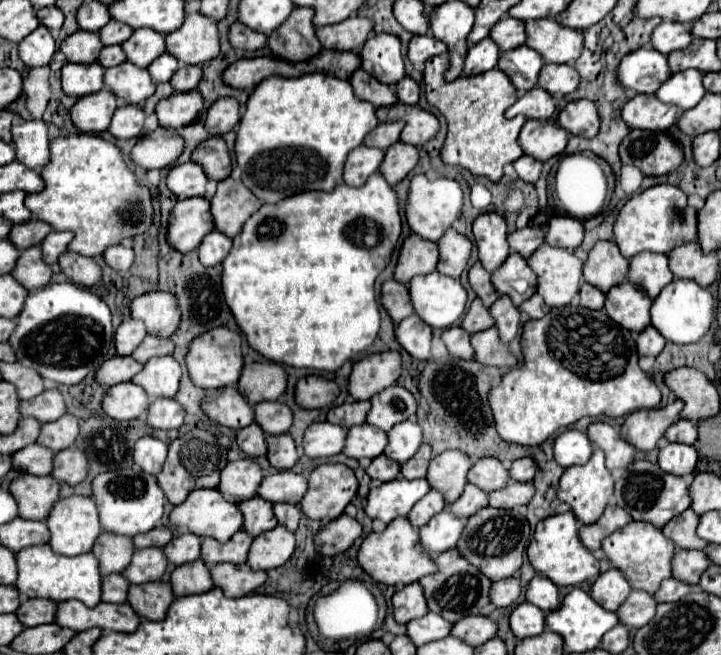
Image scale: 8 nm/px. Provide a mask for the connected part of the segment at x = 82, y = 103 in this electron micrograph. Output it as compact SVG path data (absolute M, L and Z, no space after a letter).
M103 87L101 91L81 97L69 111L73 125L81 133L103 133L117 109L115 95Z

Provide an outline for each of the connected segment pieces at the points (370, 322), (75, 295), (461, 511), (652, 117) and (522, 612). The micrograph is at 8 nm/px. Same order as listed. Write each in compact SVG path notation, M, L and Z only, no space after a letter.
M381 173L371 175L361 187L341 183L329 193L309 191L275 205L265 203L233 239L221 273L225 303L249 347L273 363L317 371L337 371L347 359L369 349L379 331L375 279L385 269L399 235L397 195Z
M53 283L29 293L21 315L15 319L9 345L17 361L37 369L43 379L59 385L77 385L85 375L93 373L109 355L113 343L109 307L91 291L73 283Z
M465 485L465 491L461 493L461 497L459 497L455 503L451 503L451 511L453 511L457 517L467 519L469 515L477 513L479 509L483 509L483 507L487 507L487 505L489 505L489 503L487 503L487 493L485 493L485 491L481 491L481 489L475 487L475 485Z
M639 93L625 103L621 117L631 129L665 131L677 121L677 107L661 103L655 95Z
M521 603L511 611L509 625L517 639L535 637L545 629L545 613L531 603Z

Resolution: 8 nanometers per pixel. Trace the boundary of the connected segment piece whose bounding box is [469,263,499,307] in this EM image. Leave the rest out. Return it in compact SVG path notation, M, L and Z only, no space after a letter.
M475 263L469 271L469 285L477 293L477 297L485 303L485 307L491 307L497 301L497 291L491 285L491 275L481 267L481 263Z

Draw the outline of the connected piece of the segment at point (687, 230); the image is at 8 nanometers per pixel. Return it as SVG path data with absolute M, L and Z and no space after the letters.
M655 185L639 195L633 195L619 211L613 225L615 243L625 259L641 251L671 253L675 247L697 239L697 211L687 203L687 195L675 185Z

